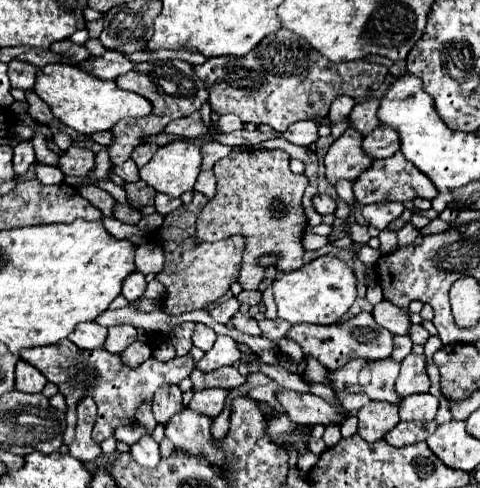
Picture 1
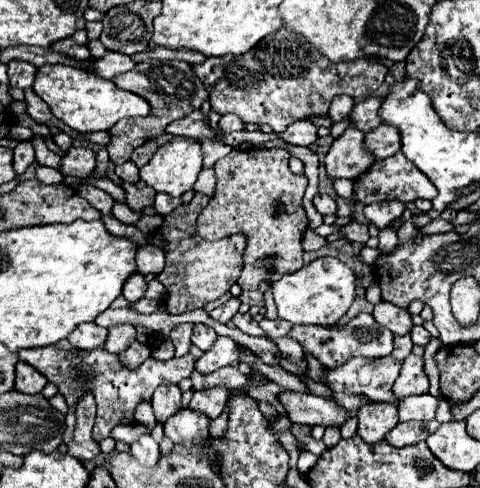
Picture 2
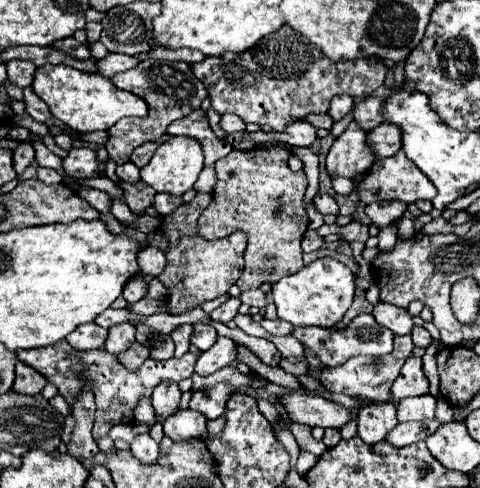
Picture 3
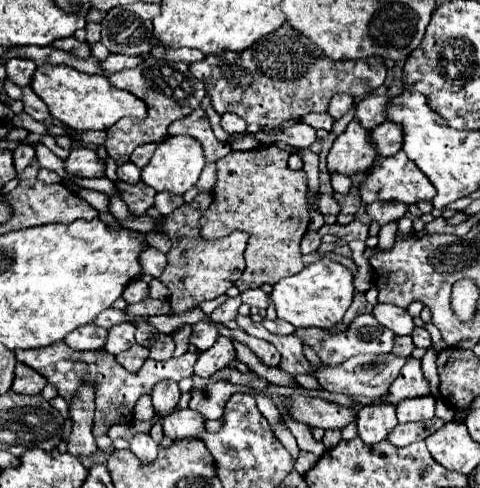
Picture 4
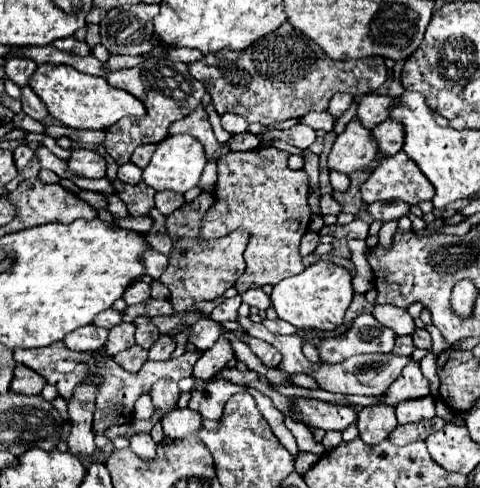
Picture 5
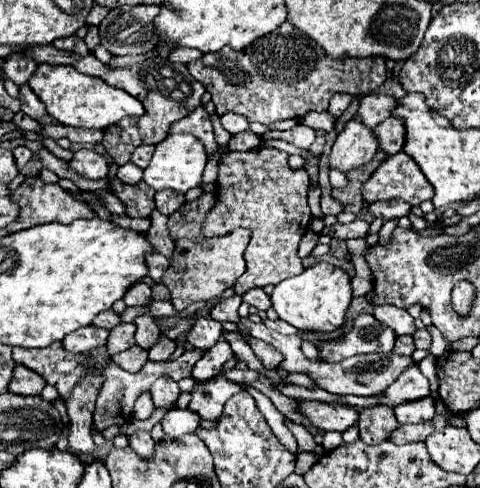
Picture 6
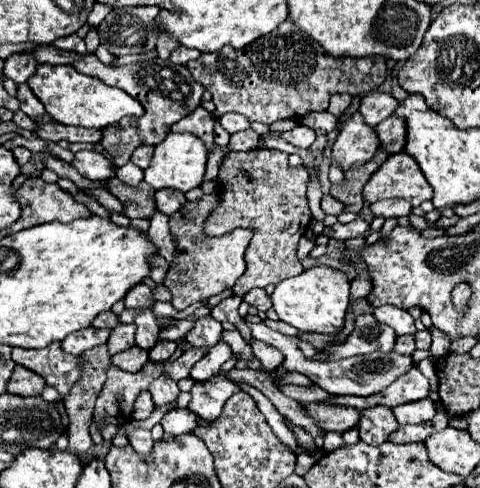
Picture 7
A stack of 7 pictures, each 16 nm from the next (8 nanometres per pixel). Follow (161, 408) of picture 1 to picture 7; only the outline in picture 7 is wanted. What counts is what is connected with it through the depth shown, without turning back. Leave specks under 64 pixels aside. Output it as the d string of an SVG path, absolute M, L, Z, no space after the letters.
M160 376L158 380L152 382L150 386L150 394L152 394L152 400L154 404L160 408L160 406L168 406L172 402L176 402L180 390L178 390L178 384L168 378L168 376Z

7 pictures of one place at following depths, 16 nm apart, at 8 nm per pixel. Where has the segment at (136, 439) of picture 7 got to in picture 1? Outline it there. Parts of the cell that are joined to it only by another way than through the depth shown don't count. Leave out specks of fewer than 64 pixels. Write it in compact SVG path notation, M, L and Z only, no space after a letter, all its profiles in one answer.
M142 436L136 444L132 444L130 454L138 464L146 468L156 468L160 464L160 450L152 436Z

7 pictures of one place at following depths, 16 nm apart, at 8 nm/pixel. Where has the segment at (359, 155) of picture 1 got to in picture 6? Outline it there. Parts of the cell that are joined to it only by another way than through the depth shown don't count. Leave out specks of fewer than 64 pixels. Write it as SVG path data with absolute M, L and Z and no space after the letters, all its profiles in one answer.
M354 116L338 134L332 146L330 168L338 168L340 172L348 174L350 170L366 166L376 152L378 152L378 142L372 130L364 128L362 120Z

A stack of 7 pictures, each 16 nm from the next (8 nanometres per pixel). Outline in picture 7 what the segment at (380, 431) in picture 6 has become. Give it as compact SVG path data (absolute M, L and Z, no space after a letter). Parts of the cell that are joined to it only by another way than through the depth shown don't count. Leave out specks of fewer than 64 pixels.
M376 406L366 408L360 412L360 440L366 444L382 444L388 440L388 436L398 428L398 422L394 418L392 408Z

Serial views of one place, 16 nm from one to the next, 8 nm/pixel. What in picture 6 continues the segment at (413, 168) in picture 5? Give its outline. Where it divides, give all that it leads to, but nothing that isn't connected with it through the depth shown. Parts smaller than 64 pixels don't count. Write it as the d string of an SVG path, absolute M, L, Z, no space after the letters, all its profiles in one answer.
M406 152L388 156L362 186L362 198L368 204L376 200L402 198L408 204L418 206L424 200L432 200L432 196L432 184L428 184L418 164L412 162Z

